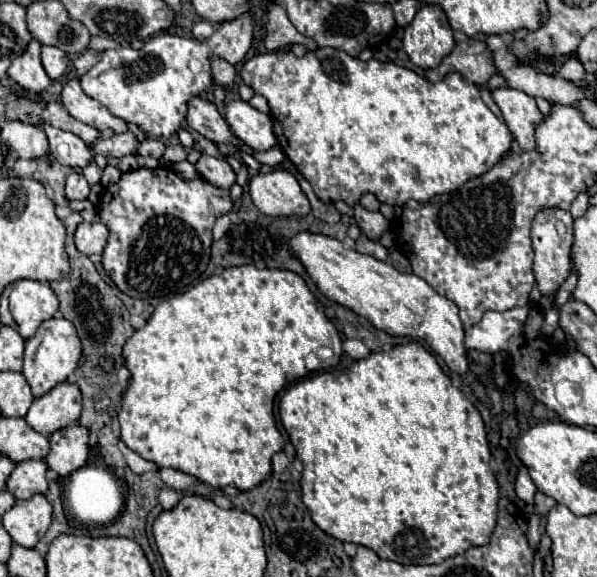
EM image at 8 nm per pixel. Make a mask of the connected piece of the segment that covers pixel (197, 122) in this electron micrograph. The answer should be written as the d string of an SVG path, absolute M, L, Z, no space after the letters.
M192 98L190 106L188 106L186 120L188 120L188 126L192 130L200 132L204 138L208 138L208 140L212 140L216 144L232 144L238 150L254 156L254 150L232 134L230 126L226 124L226 120L220 116L218 108L210 100Z

